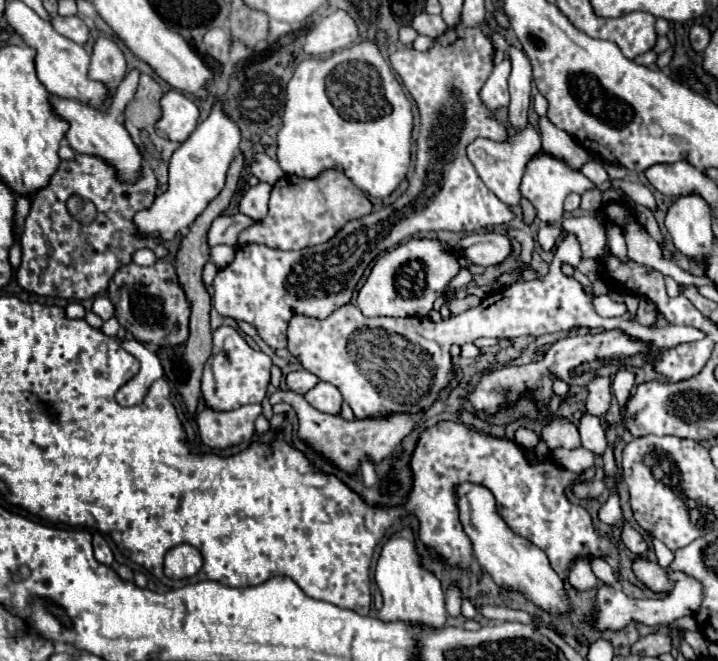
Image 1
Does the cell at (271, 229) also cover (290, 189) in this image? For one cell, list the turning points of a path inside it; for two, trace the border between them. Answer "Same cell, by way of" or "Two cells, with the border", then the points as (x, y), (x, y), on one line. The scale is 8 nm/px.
Same cell, by way of (275, 229)

